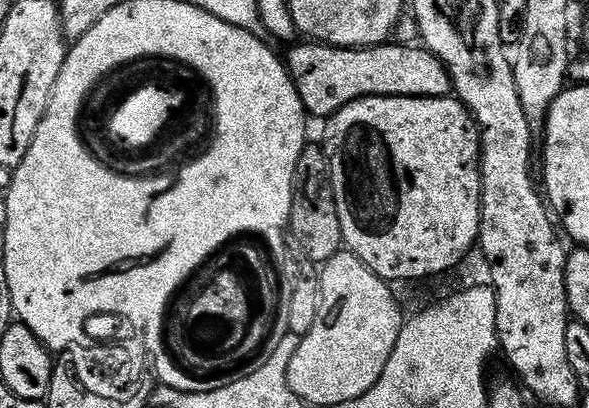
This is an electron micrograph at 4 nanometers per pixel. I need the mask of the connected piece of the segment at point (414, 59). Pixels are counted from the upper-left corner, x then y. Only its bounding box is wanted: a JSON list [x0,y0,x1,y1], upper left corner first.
[302,40,451,116]

